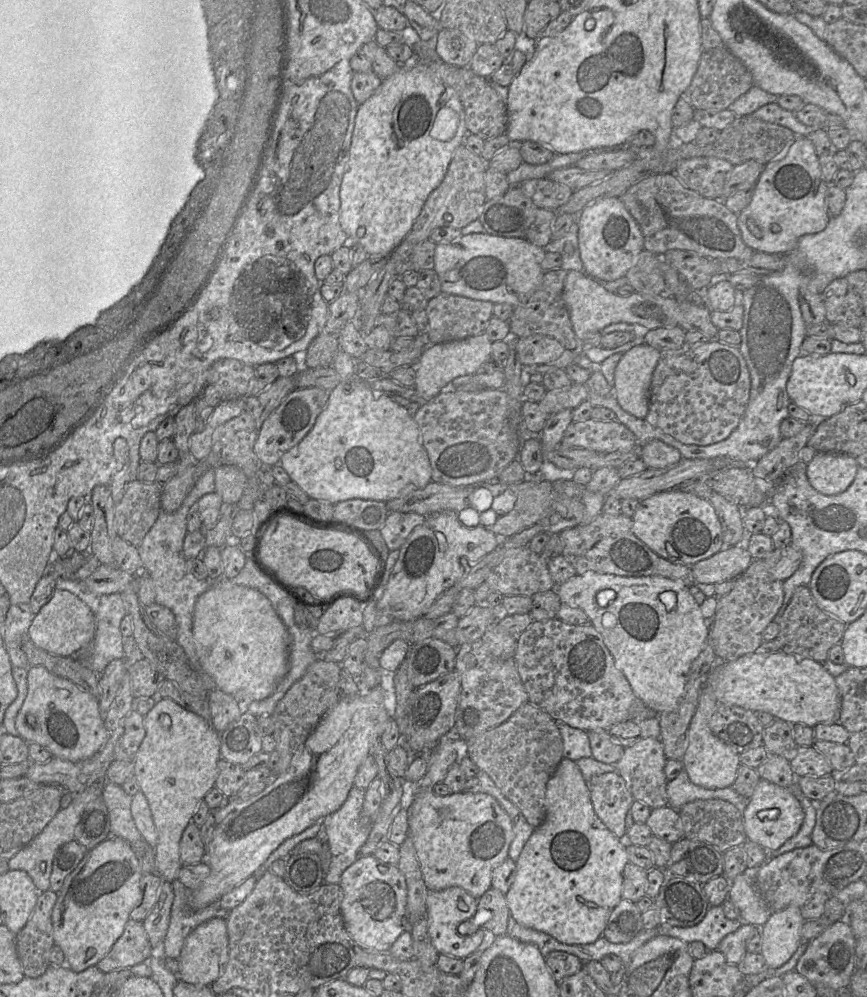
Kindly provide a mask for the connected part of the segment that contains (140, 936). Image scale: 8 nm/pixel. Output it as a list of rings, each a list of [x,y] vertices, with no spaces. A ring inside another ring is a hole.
[[[129,920],[111,950],[95,966],[104,974],[144,963],[151,956],[151,946],[143,922]]]

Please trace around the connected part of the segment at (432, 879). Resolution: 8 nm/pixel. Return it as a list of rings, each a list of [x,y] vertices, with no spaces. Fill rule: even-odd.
[[[434,791],[417,794],[408,809],[409,833],[428,890],[459,887],[479,899],[490,887],[494,870],[508,857],[514,820],[487,793],[453,793],[438,796]]]

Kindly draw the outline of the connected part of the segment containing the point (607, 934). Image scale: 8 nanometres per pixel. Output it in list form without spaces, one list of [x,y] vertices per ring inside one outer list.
[[[622,898],[612,911],[602,937],[615,944],[630,942],[643,930],[642,914],[634,902]]]

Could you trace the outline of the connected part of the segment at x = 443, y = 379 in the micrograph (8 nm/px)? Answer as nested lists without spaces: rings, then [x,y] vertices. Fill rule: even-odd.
[[[485,333],[463,340],[429,344],[415,365],[416,379],[414,389],[424,399],[432,399],[443,391],[444,387],[453,379],[476,374],[484,361],[489,356],[492,356],[491,346],[492,342]]]

